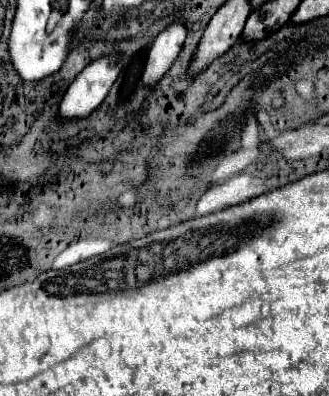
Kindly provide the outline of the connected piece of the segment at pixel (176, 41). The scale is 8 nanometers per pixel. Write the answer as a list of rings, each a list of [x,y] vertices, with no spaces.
[[[173,21],[171,25],[167,25],[163,31],[157,33],[149,57],[147,57],[147,65],[145,65],[145,73],[143,73],[143,81],[145,85],[153,85],[161,79],[161,75],[171,67],[171,63],[175,61],[175,57],[179,55],[183,41],[187,35],[187,27],[185,21]]]

